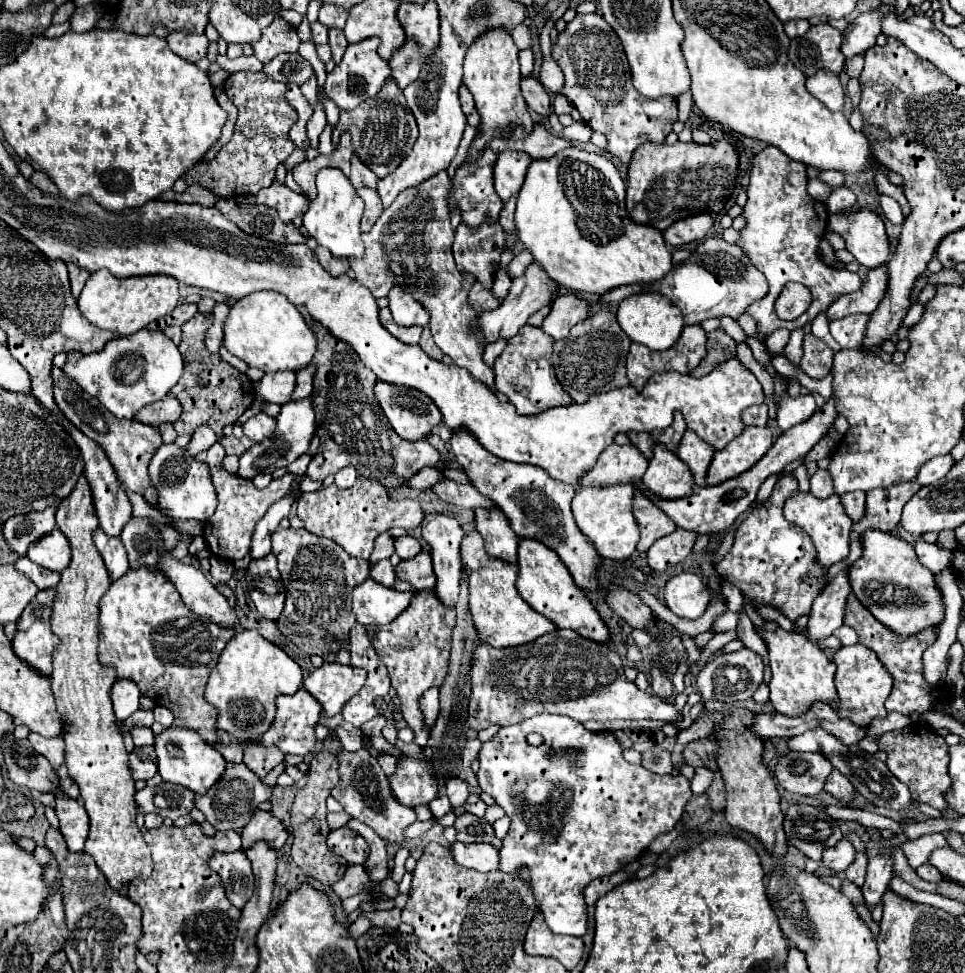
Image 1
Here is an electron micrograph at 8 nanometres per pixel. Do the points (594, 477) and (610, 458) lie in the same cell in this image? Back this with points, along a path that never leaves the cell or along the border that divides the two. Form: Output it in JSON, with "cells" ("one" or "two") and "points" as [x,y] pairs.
{"cells":"one","points":[[603,474]]}

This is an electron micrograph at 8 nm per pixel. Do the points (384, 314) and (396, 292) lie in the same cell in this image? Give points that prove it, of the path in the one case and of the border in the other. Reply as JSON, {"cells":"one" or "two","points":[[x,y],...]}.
{"cells":"two","points":[[388,307],[391,310],[392,318],[395,320],[395,323],[397,323],[397,325],[407,327],[413,325],[424,326]]}

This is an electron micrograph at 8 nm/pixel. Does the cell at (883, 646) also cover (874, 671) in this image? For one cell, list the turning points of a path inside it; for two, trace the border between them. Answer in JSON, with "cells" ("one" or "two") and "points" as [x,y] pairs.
{"cells":"two","points":[[858,642],[867,647],[867,649],[874,651],[879,661],[883,663],[885,669],[891,674],[893,688],[885,701],[885,709],[888,712]]}

